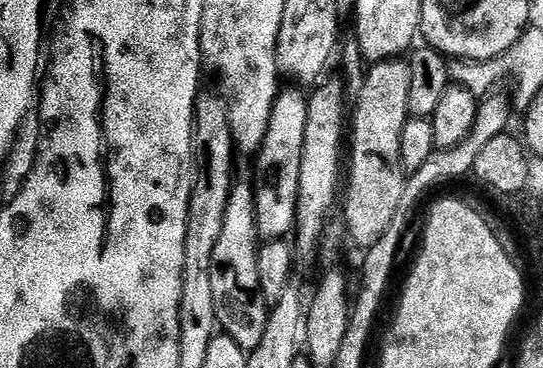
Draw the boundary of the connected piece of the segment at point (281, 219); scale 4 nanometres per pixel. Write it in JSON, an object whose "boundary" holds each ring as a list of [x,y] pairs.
{"boundary":[[[284,88],[276,96],[267,134],[257,154],[259,166],[255,169],[255,181],[253,180],[255,232],[264,242],[286,238],[295,227],[297,195],[301,183],[301,151],[305,147],[308,98],[302,88],[291,88],[295,89]]]}

